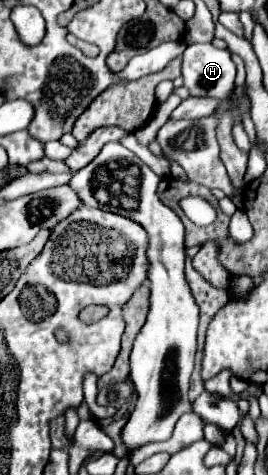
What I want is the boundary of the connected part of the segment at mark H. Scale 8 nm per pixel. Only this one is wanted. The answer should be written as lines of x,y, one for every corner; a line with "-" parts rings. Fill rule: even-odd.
188,43
184,51
182,75
184,75
184,87
188,87
190,95
194,97
230,99
235,86
236,65
230,59
228,49
216,49
210,43

